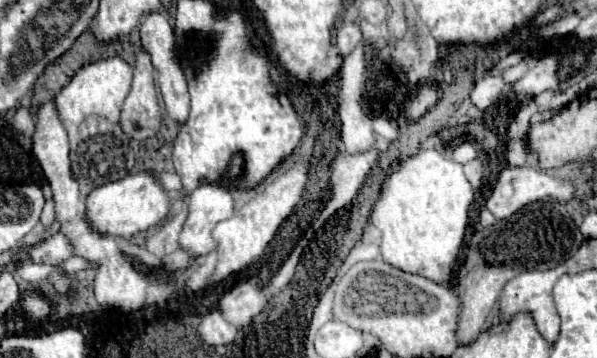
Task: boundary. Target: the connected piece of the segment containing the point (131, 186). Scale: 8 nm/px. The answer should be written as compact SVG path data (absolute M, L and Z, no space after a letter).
M144 172L144 174L134 174L126 176L124 180L108 182L100 188L94 188L86 196L86 222L102 236L122 236L130 238L138 232L144 232L158 222L162 222L170 212L170 198L168 194L156 184L154 176Z

